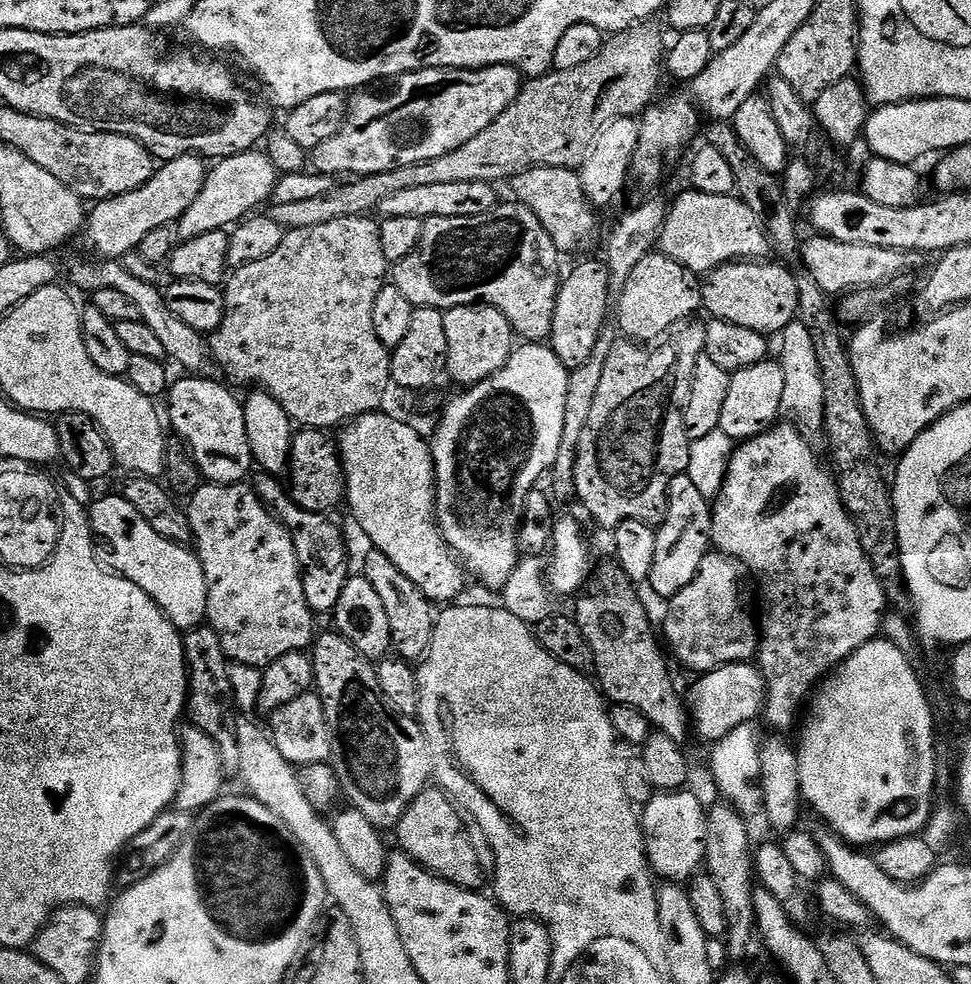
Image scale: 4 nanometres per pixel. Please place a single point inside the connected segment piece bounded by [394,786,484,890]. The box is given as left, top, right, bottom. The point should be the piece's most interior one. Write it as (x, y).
(432, 832)

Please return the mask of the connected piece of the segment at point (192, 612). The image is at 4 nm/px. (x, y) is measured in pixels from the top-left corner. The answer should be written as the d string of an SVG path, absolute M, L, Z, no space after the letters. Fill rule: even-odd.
M123 495L104 496L93 499L88 512L88 521L92 527L95 547L102 557L103 563L117 576L124 576L130 582L137 584L160 609L166 614L166 618L172 625L181 630L199 628L205 623L208 614L208 591L206 590L206 578L200 565L200 558L195 551L189 550L185 545L175 544L173 540L162 538L130 502L126 502Z

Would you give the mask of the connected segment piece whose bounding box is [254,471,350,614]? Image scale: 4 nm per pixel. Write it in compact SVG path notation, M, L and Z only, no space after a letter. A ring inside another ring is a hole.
M257 471L255 476L254 491L256 495L260 497L260 501L265 506L272 509L294 542L306 602L312 607L313 613L335 613L338 598L342 598L342 586L346 586L350 575L348 548L344 545L344 536L340 533L339 526L331 520L333 518L331 515L302 510L298 507L292 500L289 489L277 477L269 476L268 473L262 471Z

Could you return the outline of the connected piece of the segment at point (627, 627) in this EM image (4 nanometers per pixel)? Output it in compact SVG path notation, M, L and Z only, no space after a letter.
M609 562L599 568L600 565L591 573L582 595L575 601L577 604L576 612L574 611L576 625L582 630L586 642L590 642L590 650L594 650L594 676L598 687L613 705L634 706L634 710L639 710L650 721L655 731L666 734L666 738L674 738L674 742L681 746L687 745L688 732L690 736L690 708L685 697L684 700L680 697L680 692L672 681L672 672L668 669L669 657L662 647L657 629L656 632L652 629L652 620L648 617L639 594L636 593L639 592L637 585L633 584L631 578L615 562Z

